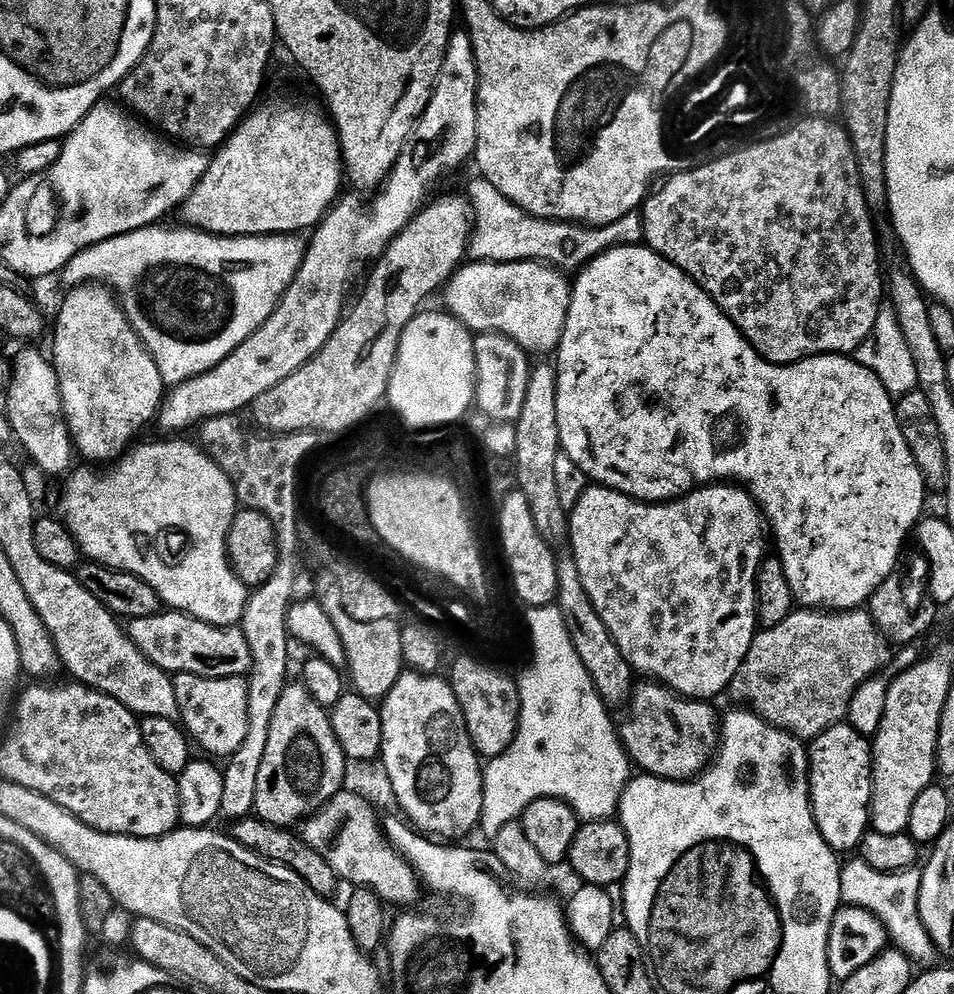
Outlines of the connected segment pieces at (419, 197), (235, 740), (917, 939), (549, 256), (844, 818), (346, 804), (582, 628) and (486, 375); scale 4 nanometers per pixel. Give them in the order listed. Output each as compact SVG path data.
M464 30L453 31L436 93L414 126L398 162L384 180L381 192L369 204L363 204L356 196L336 200L311 233L312 241L307 241L298 274L264 325L221 364L175 385L165 395L162 405L162 421L168 431L165 433L180 434L183 428L191 429L211 416L241 413L247 404L254 403L259 396L267 397L273 388L324 349L345 315L344 299L352 280L359 278L364 267L367 269L379 260L388 249L388 243L425 207L428 191L447 172L462 167L467 160L469 163L475 153L479 86L472 37Z
M175 673L172 676L174 698L180 711L178 720L184 730L205 748L211 757L230 758L242 746L250 726L250 698L245 677L206 678L198 674Z
M855 858L843 865L840 874L840 899L847 907L861 908L874 914L884 924L891 943L908 953L913 961L928 960L934 955L934 945L924 924L920 921L919 890L921 873L879 872L863 858Z
M476 178L470 191L476 211L470 252L477 261L513 264L515 260L539 260L560 270L579 270L595 256L617 246L636 246L644 240L644 218L639 211L626 214L612 224L589 226L581 222L557 222L530 216L511 204L489 180Z
M835 724L810 744L812 812L822 838L832 851L843 854L859 849L870 831L874 779L869 737L858 734L851 724Z
M342 790L303 821L304 841L334 866L341 881L348 883L349 880L352 886L370 888L389 905L406 899L418 885L415 869L392 847L378 820L371 816L370 805L363 795L355 796L348 791Z
M564 554L556 561L558 570L558 590L556 591L556 604L559 607L562 618L566 622L566 630L574 642L574 650L578 650L578 658L586 666L598 694L605 701L612 702L621 696L626 698L634 690L634 673L626 662L622 650L614 642L610 630L606 630L606 622L594 610L594 602L590 602L590 594L586 594L586 586L582 586L582 574L578 574L578 562L571 554Z
M482 332L474 339L474 362L476 363L476 398L475 407L480 407L484 416L489 416L489 421L497 424L510 424L522 414L522 402L526 402L526 386L530 371L529 353L519 348L508 336L500 332Z

